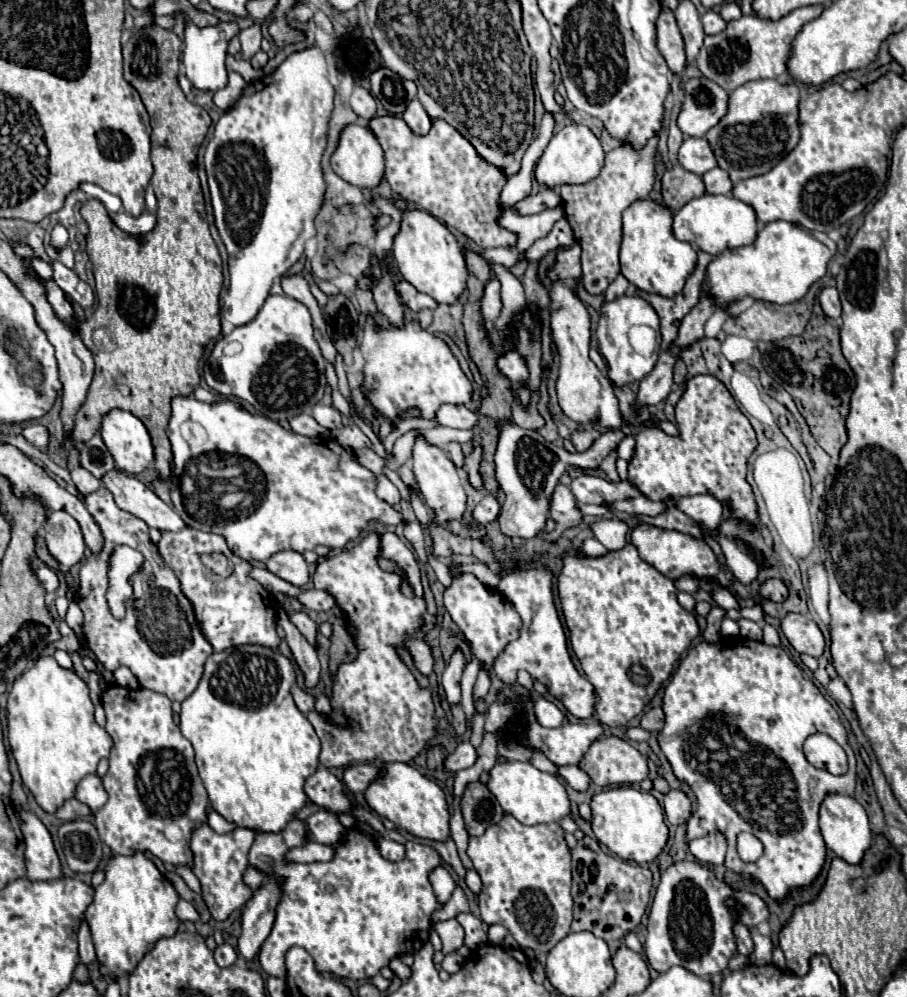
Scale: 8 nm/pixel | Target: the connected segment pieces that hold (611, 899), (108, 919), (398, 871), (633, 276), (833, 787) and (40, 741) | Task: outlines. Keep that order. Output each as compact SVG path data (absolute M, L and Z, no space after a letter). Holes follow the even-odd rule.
M584 836L570 850L572 854L572 898L574 920L572 932L588 930L602 940L620 940L632 932L650 904L652 872L644 866L630 864L622 858L606 854L598 840Z
M144 854L112 856L106 864L106 880L96 888L94 902L86 910L92 942L100 972L108 980L126 978L146 952L160 938L170 938L178 932L180 920L174 914L178 894L174 886L158 872L152 860Z
M294 820L278 834L258 834L250 848L252 866L266 870L270 876L286 878L282 888L284 896L276 908L276 922L258 952L260 966L266 974L284 978L284 952L288 952L288 948L292 946L302 946L314 958L318 972L330 972L332 976L350 980L368 980L376 976L380 968L388 966L388 962L398 954L416 952L424 946L430 934L432 912L440 908L428 876L440 866L442 860L430 846L406 842L406 858L402 862L388 862L380 856L372 836L364 836L364 832L356 832L356 828L352 828L348 836L340 844L336 844L336 856L330 862L284 864L282 858L286 850L302 846L304 836L306 828L302 820Z
M650 198L632 202L624 212L620 272L628 278L630 284L650 294L660 294L660 296L678 294L698 262L694 246L690 242L678 240L672 234L672 216L674 212L668 206Z
M742 636L722 638L716 644L702 640L688 650L688 656L676 668L664 690L662 710L666 714L666 724L658 734L658 744L672 764L676 778L686 782L696 796L696 810L688 820L688 840L700 838L704 832L712 830L724 832L728 836L726 868L756 878L776 900L782 900L786 892L796 886L810 884L826 860L826 844L818 826L820 800L824 800L828 792L854 796L856 786L856 758L848 746L846 728L814 682L804 678L802 670L778 646L746 640ZM812 732L824 732L840 742L846 750L850 772L834 776L806 760L802 744ZM740 832L750 832L764 844L764 854L752 864L742 862L736 852L736 836Z
M52 656L38 658L34 666L14 682L8 696L8 740L24 786L32 792L38 806L48 814L56 814L56 810L68 798L74 798L78 782L84 776L94 774L98 762L106 758L112 748L112 738L94 720L94 704L90 700L88 686L76 676L74 670L60 668Z

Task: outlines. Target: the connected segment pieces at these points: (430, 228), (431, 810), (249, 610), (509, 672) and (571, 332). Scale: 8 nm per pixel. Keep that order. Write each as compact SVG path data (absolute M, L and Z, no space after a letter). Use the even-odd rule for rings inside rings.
M412 210L402 216L402 228L394 238L392 246L398 270L406 282L410 282L418 292L432 296L438 304L456 304L466 290L468 270L464 262L462 246L450 234L450 230L440 224L434 216Z
M384 764L384 774L376 784L372 784L372 788L368 788L364 798L372 810L416 838L438 842L446 842L450 838L450 812L442 788L408 764Z
M184 528L180 532L162 532L162 540L158 542L158 550L168 568L178 576L184 594L194 604L196 618L204 630L204 636L212 644L214 652L222 652L232 646L242 644L258 644L270 650L280 646L280 638L276 634L276 610L270 602L270 594L250 578L252 564L232 554L232 550L224 544L222 536L206 534L194 528ZM212 553L223 554L232 567L232 574L222 578L218 574L208 572L202 562L202 557ZM204 610L210 610L210 618L204 616Z
M546 562L530 568L512 570L510 574L502 576L498 590L520 614L522 624L520 624L520 636L508 642L506 648L494 660L494 670L504 684L514 684L516 672L522 668L530 672L530 676L538 678L550 690L552 696L560 696L562 704L570 714L574 714L576 718L590 718L596 706L596 690L582 674L578 674L570 658L564 626L560 622L560 616L554 604L552 578L554 574Z
M574 244L570 250L562 250L556 256L554 266L550 268L550 278L554 280L552 286L552 338L558 346L560 356L560 374L556 382L556 394L558 404L562 412L584 426L620 426L622 416L618 410L618 398L614 396L612 384L606 374L602 374L596 364L588 356L588 344L590 344L590 314L586 312L586 306L576 296L578 278L582 276L580 268L580 246Z

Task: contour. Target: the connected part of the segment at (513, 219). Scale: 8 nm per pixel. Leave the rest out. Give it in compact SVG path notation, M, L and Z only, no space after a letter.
M558 204L556 208L546 208L544 212L534 216L518 216L516 212L506 210L502 212L498 224L518 236L518 242L516 242L518 250L526 250L528 246L532 246L534 240L544 238L552 230L554 222L560 220L562 216L564 216L562 204Z

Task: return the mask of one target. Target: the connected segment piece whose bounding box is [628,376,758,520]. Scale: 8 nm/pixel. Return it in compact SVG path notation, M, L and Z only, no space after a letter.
M714 376L690 378L676 406L676 424L680 430L680 436L676 438L664 434L660 428L644 428L640 434L636 434L636 452L628 466L628 480L636 484L636 488L650 500L662 500L664 496L682 498L694 494L712 494L720 502L732 502L734 516L748 516L748 520L756 520L756 502L752 488L746 482L746 462L756 448L756 434L748 418L736 406L736 400L728 388Z

